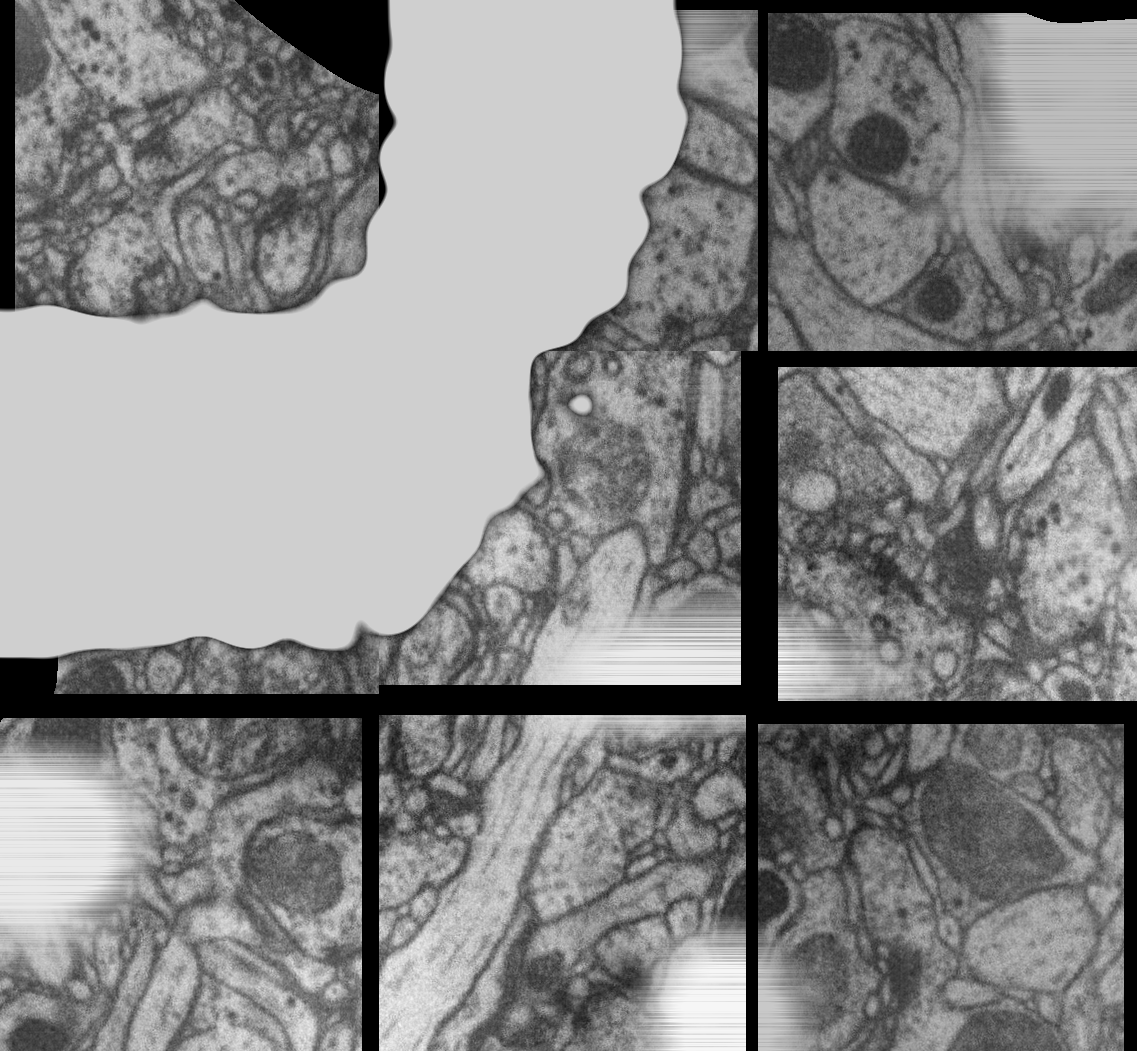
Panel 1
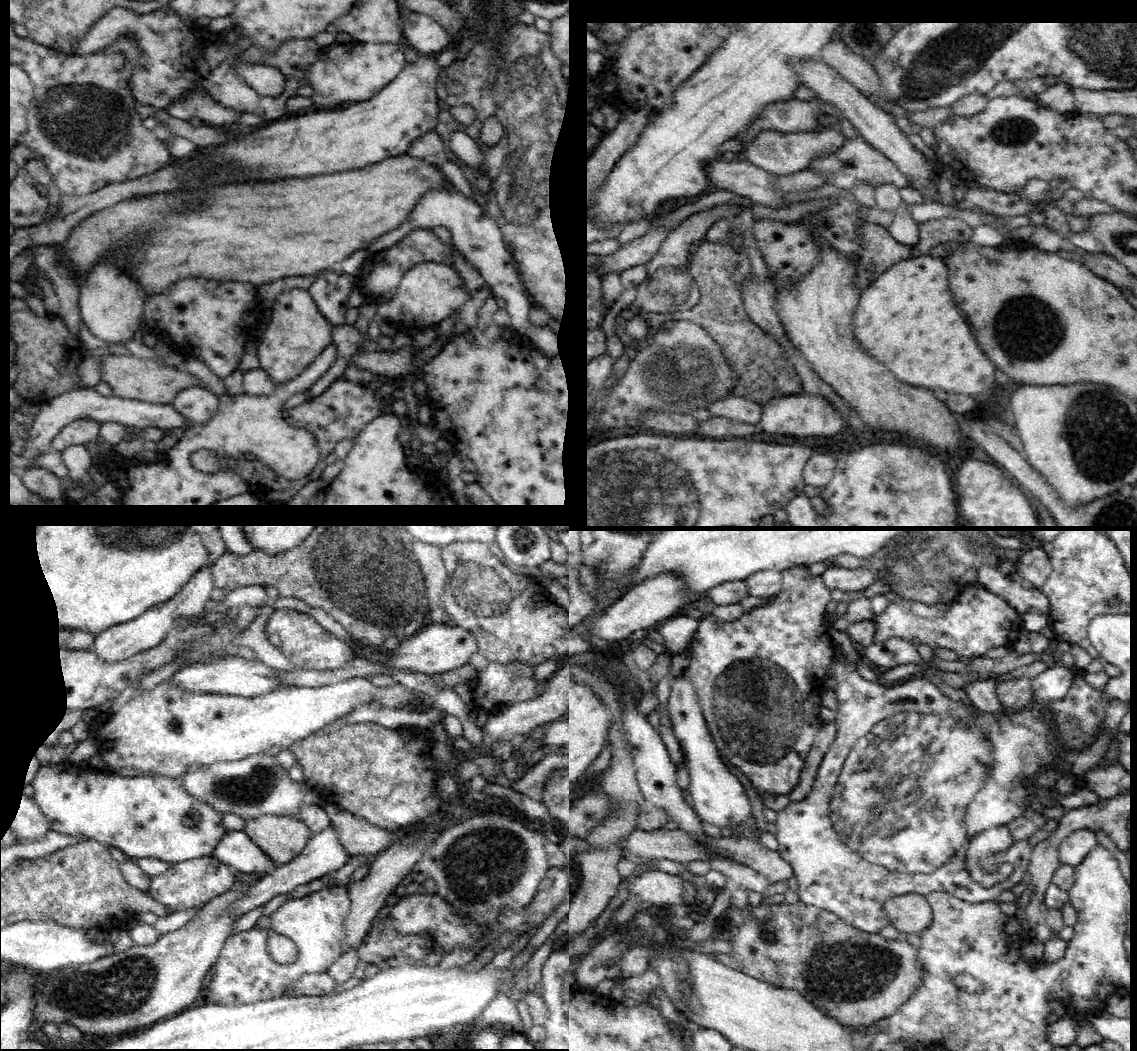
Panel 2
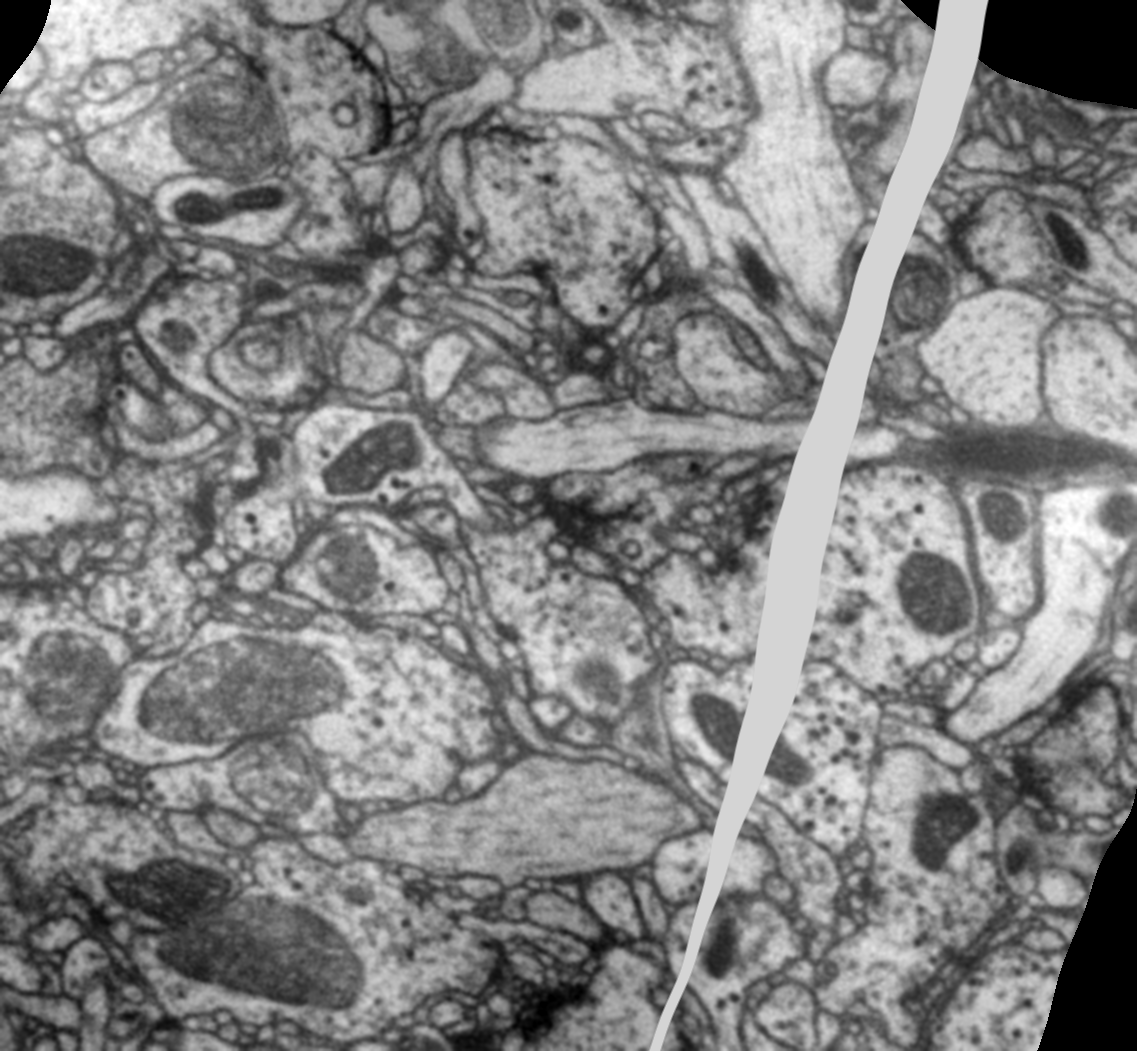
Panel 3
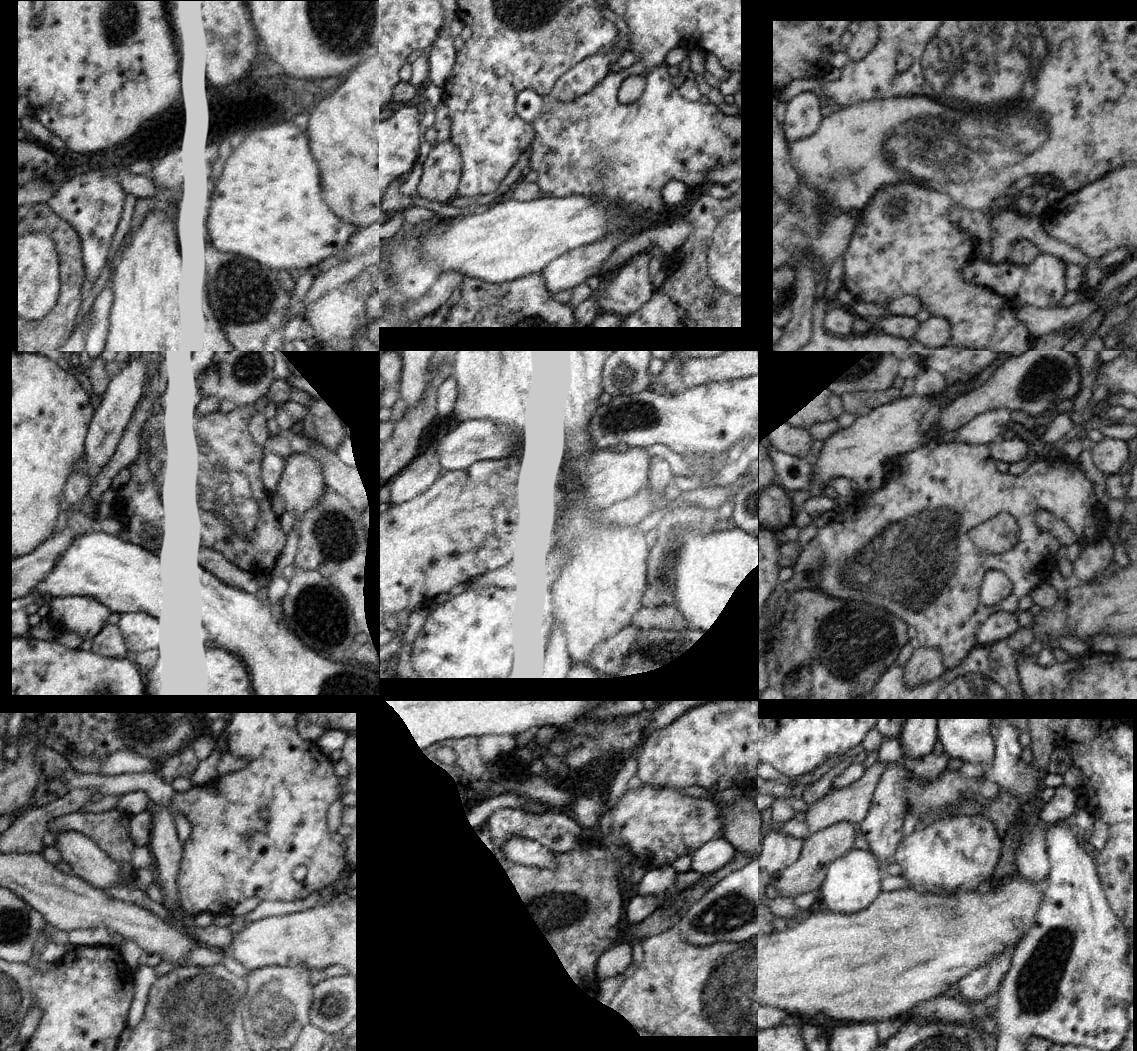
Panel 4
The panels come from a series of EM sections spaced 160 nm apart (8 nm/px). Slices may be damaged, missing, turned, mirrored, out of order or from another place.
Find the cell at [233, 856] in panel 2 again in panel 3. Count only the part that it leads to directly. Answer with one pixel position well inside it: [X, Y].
[214, 258]

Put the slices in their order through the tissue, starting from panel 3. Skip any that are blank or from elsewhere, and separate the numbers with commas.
3, 4, 1, 2

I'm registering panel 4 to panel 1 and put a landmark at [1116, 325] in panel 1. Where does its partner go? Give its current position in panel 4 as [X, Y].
[718, 429]

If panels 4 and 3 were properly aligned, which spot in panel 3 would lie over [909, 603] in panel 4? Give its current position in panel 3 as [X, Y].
[263, 910]

